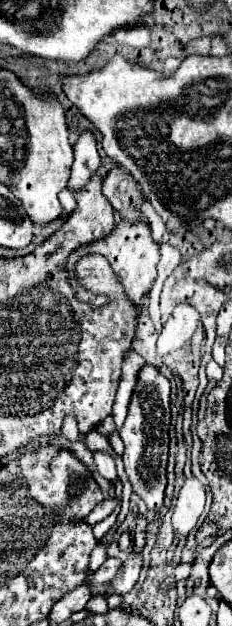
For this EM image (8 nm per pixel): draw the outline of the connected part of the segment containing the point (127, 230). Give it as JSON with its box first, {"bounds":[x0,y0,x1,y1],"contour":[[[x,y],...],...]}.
{"bounds":[67,220,160,306],"contour":[[[120,220],[116,224],[116,228],[107,236],[92,242],[86,246],[79,247],[72,252],[67,260],[67,271],[74,271],[75,263],[85,254],[98,253],[104,254],[108,262],[112,264],[114,272],[120,276],[120,282],[128,294],[128,298],[138,306],[142,302],[142,296],[150,290],[152,282],[154,282],[154,274],[156,274],[156,264],[160,260],[160,252],[158,252],[158,242],[152,238],[150,232],[150,224],[146,220],[138,220],[138,222],[128,222],[128,220]]]}

